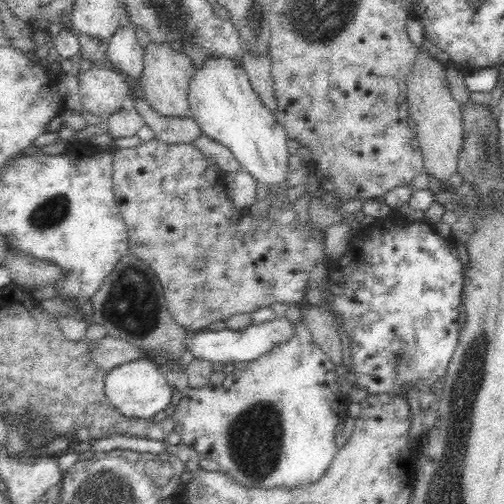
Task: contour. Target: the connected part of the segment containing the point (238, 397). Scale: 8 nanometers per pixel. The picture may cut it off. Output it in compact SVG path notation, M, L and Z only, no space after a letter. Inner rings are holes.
M301 318L296 324L294 336L288 342L282 342L282 344L278 344L278 346L256 358L256 360L251 360L234 368L231 373L227 373L225 379L219 385L214 386L209 383L202 386L202 388L188 389L188 392L182 396L182 399L175 406L175 412L171 416L175 424L175 431L180 435L182 444L193 448L204 458L210 458L210 460L218 462L219 470L238 484L252 488L280 488L280 486L294 488L294 486L316 482L326 474L330 462L334 460L334 456L338 452L339 446L335 443L335 432L341 418L346 415L346 406L348 405L341 394L340 383L336 380L334 365L323 349L318 347L313 335Z

